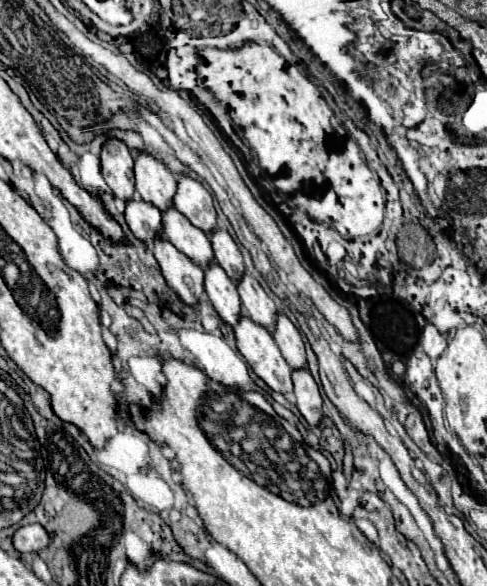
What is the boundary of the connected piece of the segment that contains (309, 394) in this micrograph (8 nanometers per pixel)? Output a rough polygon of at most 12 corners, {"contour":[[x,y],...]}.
{"contour":[[295,370],[297,408],[309,426],[323,418],[323,398],[309,370]]}

